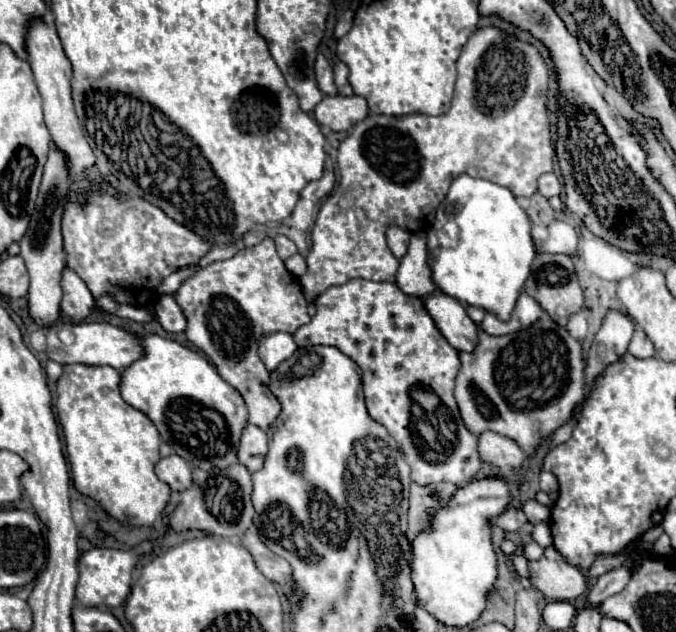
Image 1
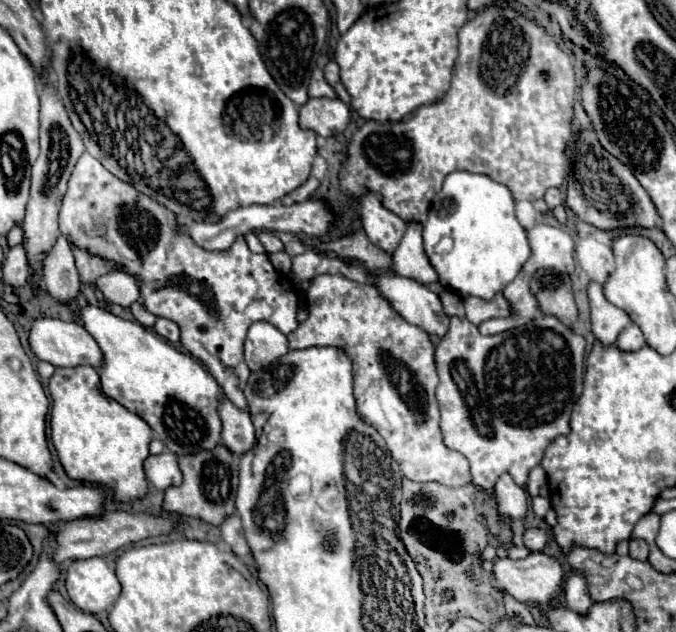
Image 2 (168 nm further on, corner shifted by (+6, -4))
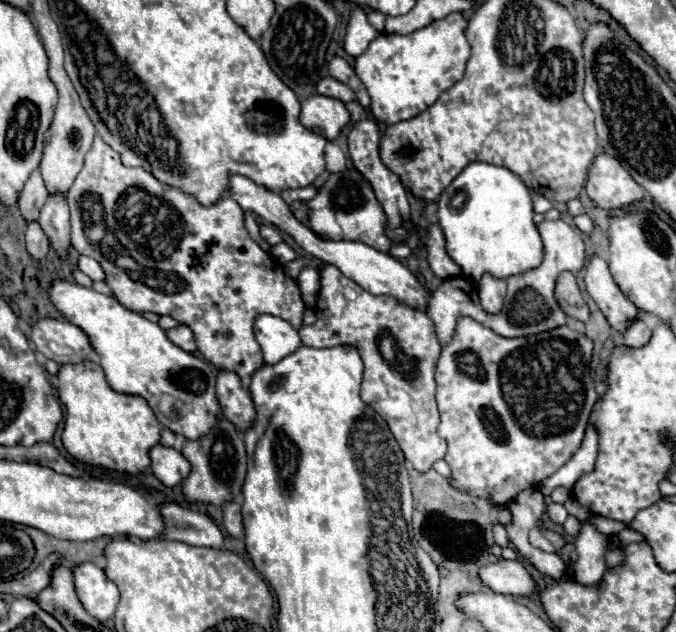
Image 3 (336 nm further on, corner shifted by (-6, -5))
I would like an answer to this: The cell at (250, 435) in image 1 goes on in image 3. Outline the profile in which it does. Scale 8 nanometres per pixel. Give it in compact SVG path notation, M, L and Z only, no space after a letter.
M220 371L216 377L216 397L226 419L230 419L240 431L248 429L256 419L256 409L250 391L242 387L240 377L234 371Z

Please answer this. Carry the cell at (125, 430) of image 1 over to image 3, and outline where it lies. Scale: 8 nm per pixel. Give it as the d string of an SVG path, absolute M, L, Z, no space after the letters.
M92 359L60 365L58 381L58 397L66 405L62 441L74 459L130 475L136 475L150 465L148 449L160 441L162 425L144 397L116 393L106 383L102 367Z

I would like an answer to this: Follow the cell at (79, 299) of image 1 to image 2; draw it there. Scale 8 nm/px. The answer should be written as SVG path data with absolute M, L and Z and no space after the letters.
M58 236L54 248L42 264L44 288L60 304L70 304L80 296L80 278L74 266L70 244L64 236Z

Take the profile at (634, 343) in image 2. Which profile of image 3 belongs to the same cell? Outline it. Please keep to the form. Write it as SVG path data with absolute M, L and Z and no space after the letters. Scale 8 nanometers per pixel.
M636 321L634 325L630 325L630 329L624 335L624 345L626 347L642 347L648 343L648 339L652 337L652 329L644 323L644 321Z

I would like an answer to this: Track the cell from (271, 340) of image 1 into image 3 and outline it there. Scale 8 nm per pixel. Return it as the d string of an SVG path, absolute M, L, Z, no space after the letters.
M260 315L254 321L254 337L264 353L264 363L278 363L286 355L294 353L302 341L298 329L288 321L274 315Z

